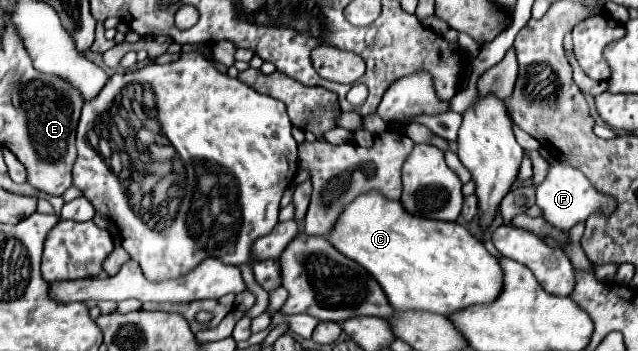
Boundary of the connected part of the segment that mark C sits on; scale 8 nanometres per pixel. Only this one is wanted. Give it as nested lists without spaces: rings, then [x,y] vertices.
[[[377,190],[349,202],[327,240],[379,282],[393,310],[425,310],[449,316],[459,308],[487,304],[501,288],[497,260],[465,226],[413,216],[401,202],[385,198]]]

